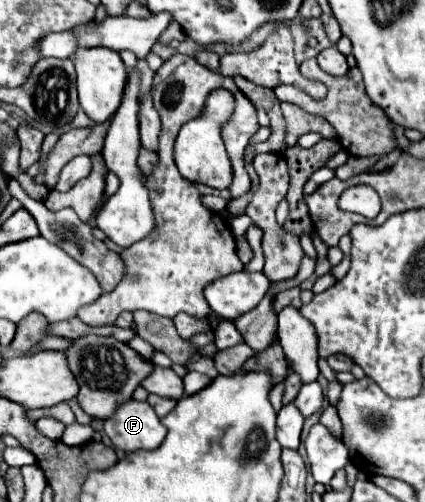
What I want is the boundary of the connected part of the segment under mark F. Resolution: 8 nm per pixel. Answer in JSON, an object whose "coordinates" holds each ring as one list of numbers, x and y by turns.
{"coordinates":[[134,399,120,405,118,411,104,421,104,433,110,437,116,449,126,453,156,449,166,437,166,429,154,409,148,403]]}

